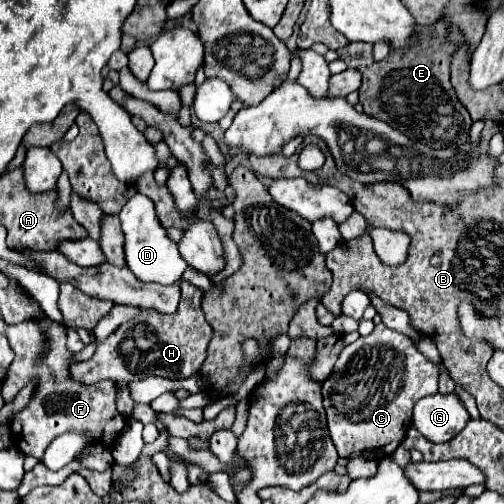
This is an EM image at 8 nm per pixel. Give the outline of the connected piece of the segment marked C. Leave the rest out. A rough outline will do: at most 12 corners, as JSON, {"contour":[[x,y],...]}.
{"contour":[[384,324],[348,344],[322,382],[344,458],[404,440],[436,366]]}

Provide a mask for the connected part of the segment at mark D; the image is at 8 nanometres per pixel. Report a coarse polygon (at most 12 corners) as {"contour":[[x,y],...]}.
{"contour":[[136,192],[122,212],[126,266],[142,282],[176,284],[188,264]]}

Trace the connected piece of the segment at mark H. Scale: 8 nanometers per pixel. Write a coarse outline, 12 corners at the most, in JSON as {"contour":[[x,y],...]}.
{"contour":[[180,280],[174,314],[138,316],[72,364],[84,384],[188,378],[212,326],[204,292]]}

